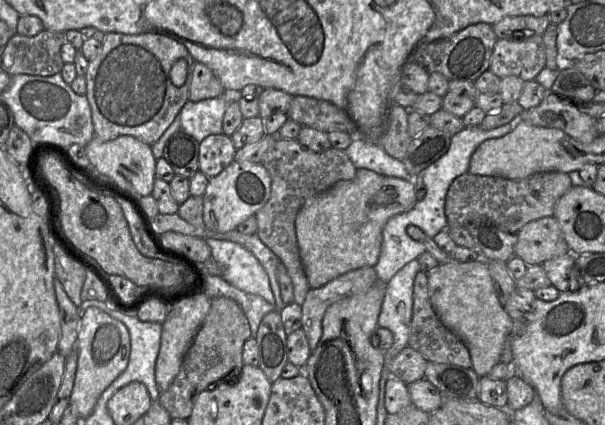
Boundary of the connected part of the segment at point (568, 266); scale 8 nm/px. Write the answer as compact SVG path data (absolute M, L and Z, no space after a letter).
M568 253L543 263L551 285L557 288L560 293L577 291L586 285L576 266L576 256Z

